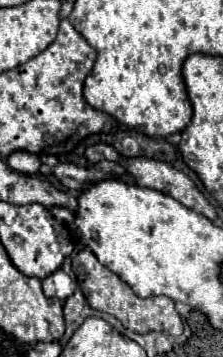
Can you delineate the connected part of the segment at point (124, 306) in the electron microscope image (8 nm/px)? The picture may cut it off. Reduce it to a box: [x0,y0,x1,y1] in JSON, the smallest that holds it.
[75,249,183,337]

